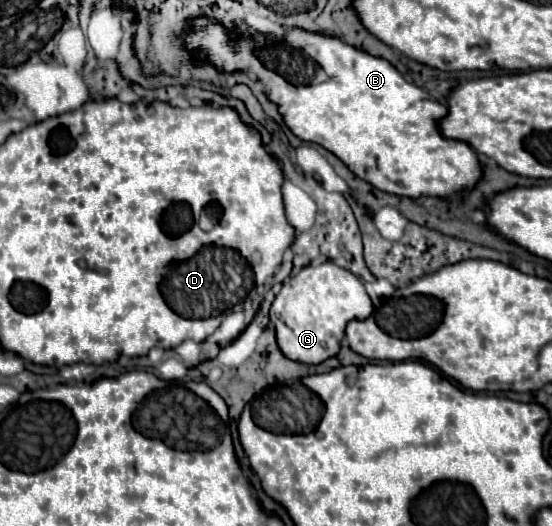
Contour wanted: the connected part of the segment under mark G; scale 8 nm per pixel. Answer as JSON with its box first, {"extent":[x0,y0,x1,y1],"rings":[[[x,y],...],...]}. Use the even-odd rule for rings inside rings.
{"extent":[270,263,372,365],"rings":[[[314,263],[314,265],[306,265],[298,275],[288,277],[284,281],[282,291],[276,295],[270,307],[270,321],[276,327],[278,347],[288,359],[308,363],[308,365],[318,365],[324,359],[334,357],[338,353],[346,323],[352,319],[366,319],[370,313],[372,313],[372,301],[364,289],[364,283],[356,275],[332,263]]]}

